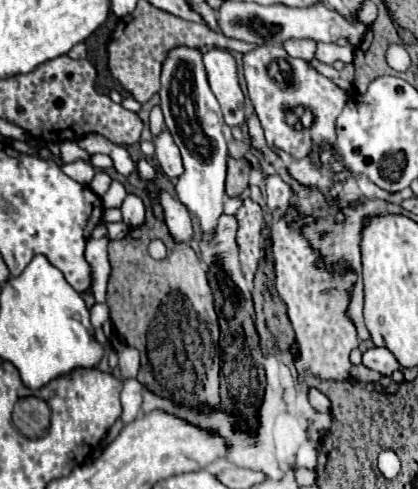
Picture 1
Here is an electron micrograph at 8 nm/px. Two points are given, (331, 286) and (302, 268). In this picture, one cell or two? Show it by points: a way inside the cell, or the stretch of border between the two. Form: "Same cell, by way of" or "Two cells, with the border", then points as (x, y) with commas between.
Same cell, by way of (312, 287)

